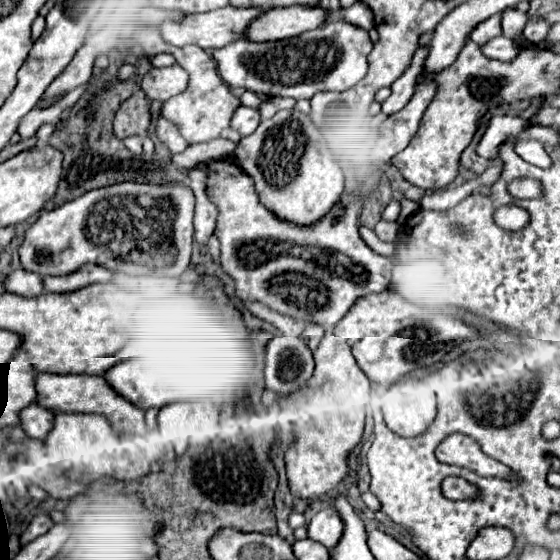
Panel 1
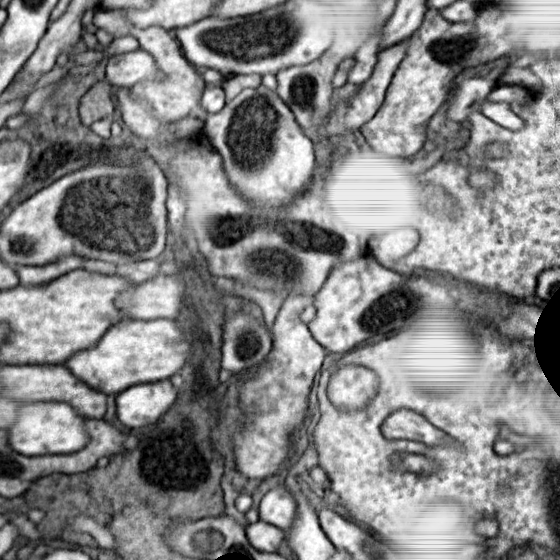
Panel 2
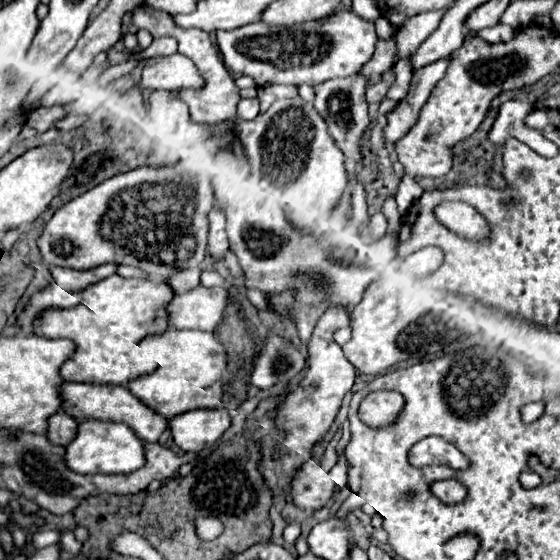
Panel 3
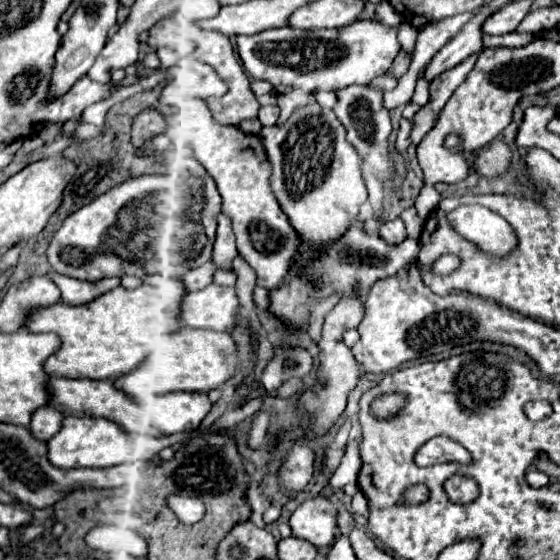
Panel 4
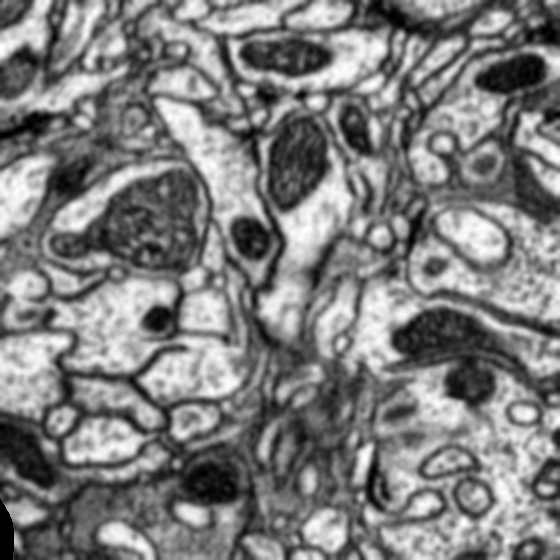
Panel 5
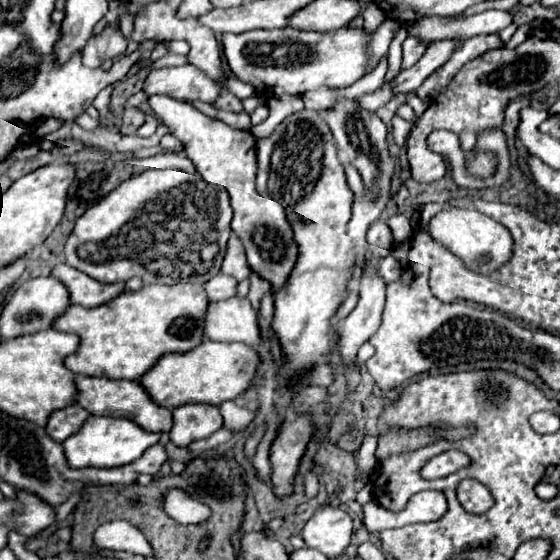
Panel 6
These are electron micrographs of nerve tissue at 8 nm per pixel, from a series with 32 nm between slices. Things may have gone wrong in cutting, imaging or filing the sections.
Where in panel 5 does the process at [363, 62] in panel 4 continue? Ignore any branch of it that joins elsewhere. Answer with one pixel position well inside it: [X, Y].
[290, 63]

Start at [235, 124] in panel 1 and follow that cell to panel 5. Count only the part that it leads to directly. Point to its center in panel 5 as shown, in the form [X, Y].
[257, 117]

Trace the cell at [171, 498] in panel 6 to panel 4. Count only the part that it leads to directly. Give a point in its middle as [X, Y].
[190, 510]

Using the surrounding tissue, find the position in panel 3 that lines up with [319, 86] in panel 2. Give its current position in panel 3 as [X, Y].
[355, 100]

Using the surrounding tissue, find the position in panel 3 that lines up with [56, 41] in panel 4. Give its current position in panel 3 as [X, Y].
[37, 24]

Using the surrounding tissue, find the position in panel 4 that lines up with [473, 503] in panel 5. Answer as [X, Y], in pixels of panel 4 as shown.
[463, 494]

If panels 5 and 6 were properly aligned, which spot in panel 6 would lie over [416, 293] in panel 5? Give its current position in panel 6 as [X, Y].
[438, 301]

